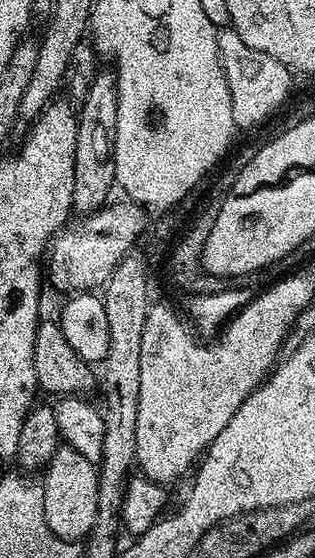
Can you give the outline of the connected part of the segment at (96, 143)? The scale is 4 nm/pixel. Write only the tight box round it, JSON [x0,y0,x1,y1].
[73,70,119,213]

